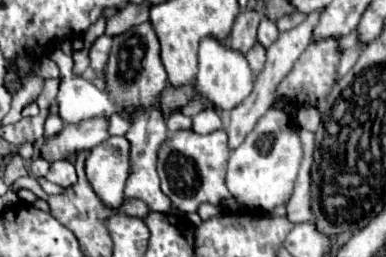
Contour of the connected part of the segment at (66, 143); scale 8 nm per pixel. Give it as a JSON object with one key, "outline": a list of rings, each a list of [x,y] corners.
{"outline":[[[92,117],[82,123],[64,125],[58,135],[46,139],[42,153],[48,157],[48,161],[58,161],[80,149],[92,149],[110,137],[108,125],[110,121],[106,117]]]}

